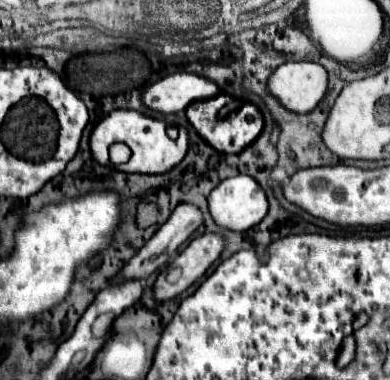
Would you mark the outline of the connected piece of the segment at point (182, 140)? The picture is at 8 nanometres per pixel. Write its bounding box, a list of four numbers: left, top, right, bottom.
[90,109,188,175]

